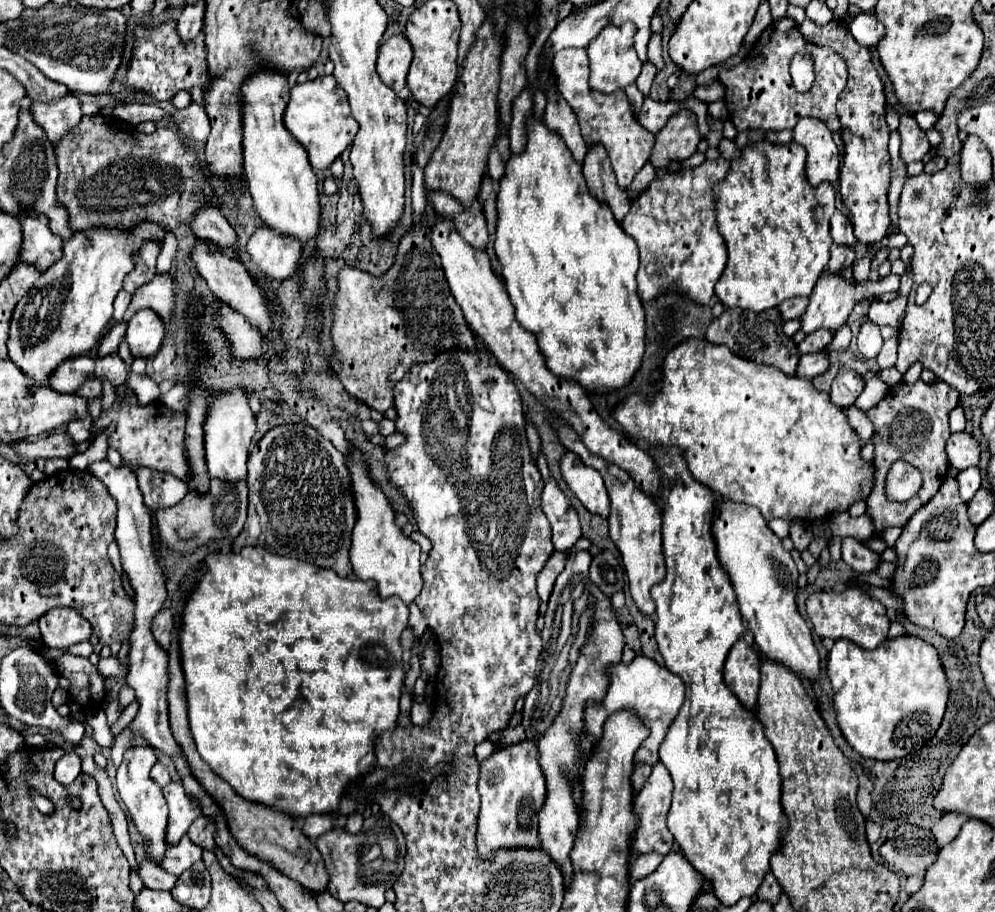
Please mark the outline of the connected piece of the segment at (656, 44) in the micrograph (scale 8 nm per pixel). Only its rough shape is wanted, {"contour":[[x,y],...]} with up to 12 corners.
{"contour":[[661,35],[649,41],[649,61],[661,69]]}

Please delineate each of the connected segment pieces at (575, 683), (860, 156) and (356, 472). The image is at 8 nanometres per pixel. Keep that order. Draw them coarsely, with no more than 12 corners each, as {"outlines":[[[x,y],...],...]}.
{"outlines":[[[567,559],[547,601],[527,737],[547,779],[543,851],[571,885],[583,707],[607,691],[623,633]],[[843,23],[799,25],[847,63],[843,207],[863,245],[889,229],[883,83]],[[363,451],[345,465],[357,521],[357,579],[411,603],[423,587],[421,547],[395,523]]]}

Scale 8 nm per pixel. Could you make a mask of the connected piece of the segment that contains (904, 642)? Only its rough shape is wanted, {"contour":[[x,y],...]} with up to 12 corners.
{"contour":[[913,635],[827,659],[837,725],[891,761],[939,729],[947,679]]}

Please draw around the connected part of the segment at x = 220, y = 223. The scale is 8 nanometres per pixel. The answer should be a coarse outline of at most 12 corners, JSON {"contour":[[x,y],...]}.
{"contour":[[207,205],[191,219],[197,237],[237,249],[221,209]]}

